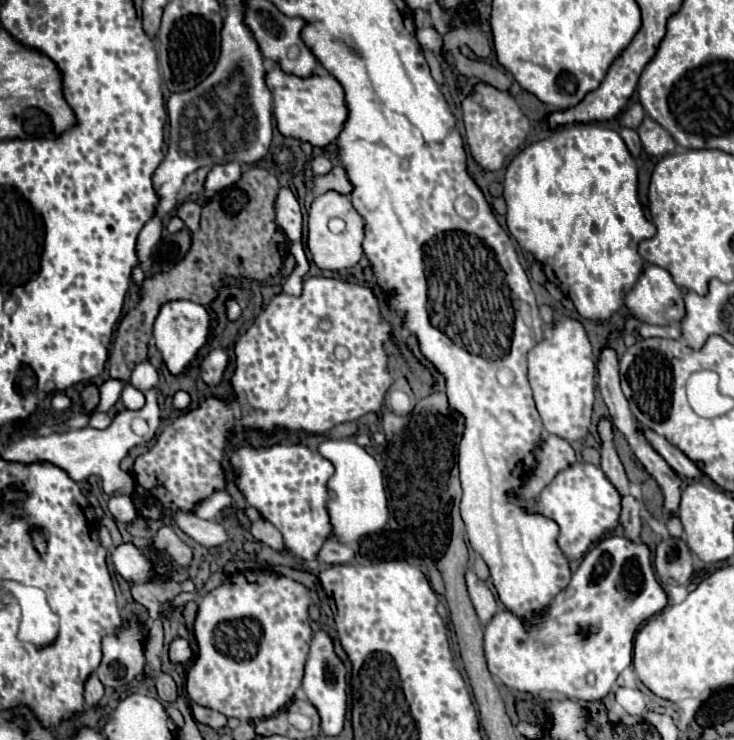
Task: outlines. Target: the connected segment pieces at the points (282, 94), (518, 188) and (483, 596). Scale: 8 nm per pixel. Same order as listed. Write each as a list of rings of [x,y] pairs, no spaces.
[[[271,64],[271,70],[267,70],[265,74],[265,84],[273,94],[273,114],[277,128],[283,136],[295,136],[319,148],[327,146],[329,142],[335,142],[347,118],[347,106],[343,98],[343,88],[329,72],[319,68],[315,70],[315,74],[301,78],[283,72],[279,64]]]
[[[579,124],[555,130],[549,138],[521,150],[505,172],[507,228],[511,236],[531,252],[551,282],[573,302],[587,320],[609,320],[625,306],[627,292],[643,272],[637,252],[639,242],[651,238],[651,222],[645,218],[637,198],[637,166],[621,136],[599,124]]]
[[[467,570],[465,572],[465,584],[467,584],[467,590],[469,590],[469,596],[471,596],[471,602],[475,606],[475,612],[481,620],[481,624],[487,624],[493,614],[497,612],[497,602],[491,594],[491,590],[485,586],[485,582],[481,582],[473,570]]]

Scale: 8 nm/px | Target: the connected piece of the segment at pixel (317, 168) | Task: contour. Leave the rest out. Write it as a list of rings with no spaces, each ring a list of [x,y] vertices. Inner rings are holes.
[[[315,156],[311,160],[311,170],[313,174],[327,174],[327,170],[331,170],[331,162],[325,156]]]

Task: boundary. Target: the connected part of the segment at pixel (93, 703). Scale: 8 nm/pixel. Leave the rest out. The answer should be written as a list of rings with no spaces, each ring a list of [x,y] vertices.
[[[91,674],[91,678],[85,682],[85,702],[91,707],[96,707],[99,700],[103,698],[105,688],[99,678],[95,674]]]

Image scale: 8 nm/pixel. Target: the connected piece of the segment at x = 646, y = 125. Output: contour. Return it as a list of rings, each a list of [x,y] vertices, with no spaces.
[[[651,116],[643,118],[637,132],[639,132],[639,138],[643,142],[645,152],[651,156],[663,156],[663,154],[669,154],[675,150],[673,138]]]

